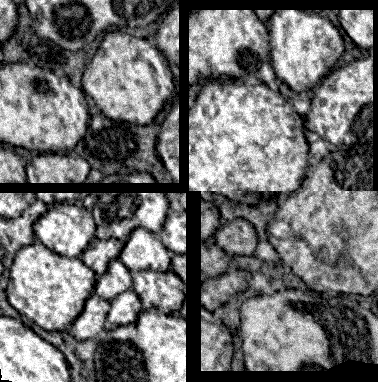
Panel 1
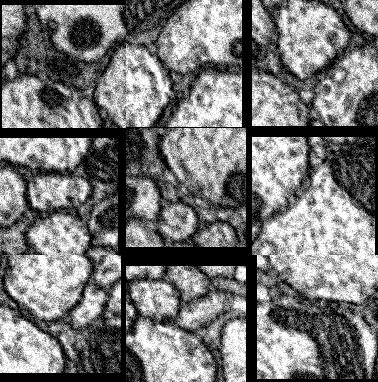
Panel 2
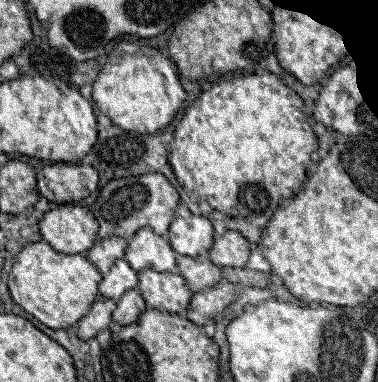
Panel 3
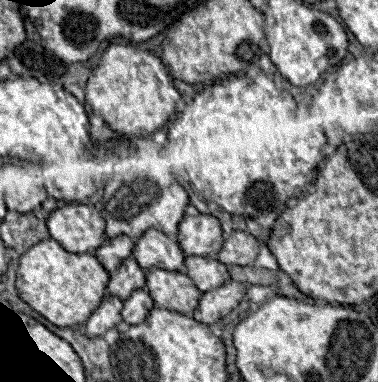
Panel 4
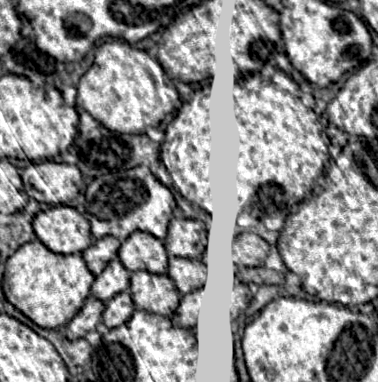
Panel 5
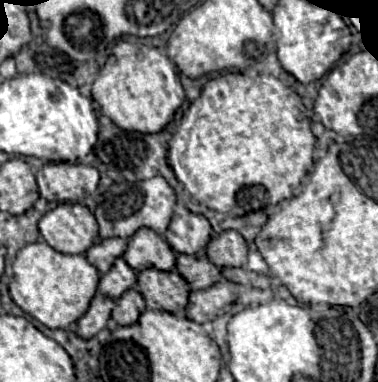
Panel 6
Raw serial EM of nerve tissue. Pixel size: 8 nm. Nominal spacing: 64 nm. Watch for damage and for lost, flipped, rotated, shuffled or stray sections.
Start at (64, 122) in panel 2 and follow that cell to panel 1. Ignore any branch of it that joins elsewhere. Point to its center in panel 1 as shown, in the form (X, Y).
(19, 105)

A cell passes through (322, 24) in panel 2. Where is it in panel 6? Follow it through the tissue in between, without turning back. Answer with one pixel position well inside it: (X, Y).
(309, 40)

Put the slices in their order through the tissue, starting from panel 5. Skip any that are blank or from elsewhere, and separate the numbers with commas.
5, 4, 3, 6, 1, 2

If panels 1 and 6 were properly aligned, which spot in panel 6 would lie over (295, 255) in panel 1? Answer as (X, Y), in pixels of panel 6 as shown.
(283, 266)

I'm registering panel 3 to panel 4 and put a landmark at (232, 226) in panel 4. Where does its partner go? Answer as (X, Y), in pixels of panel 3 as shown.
(225, 228)

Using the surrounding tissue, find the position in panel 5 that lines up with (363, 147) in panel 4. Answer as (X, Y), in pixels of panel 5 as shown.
(368, 149)

